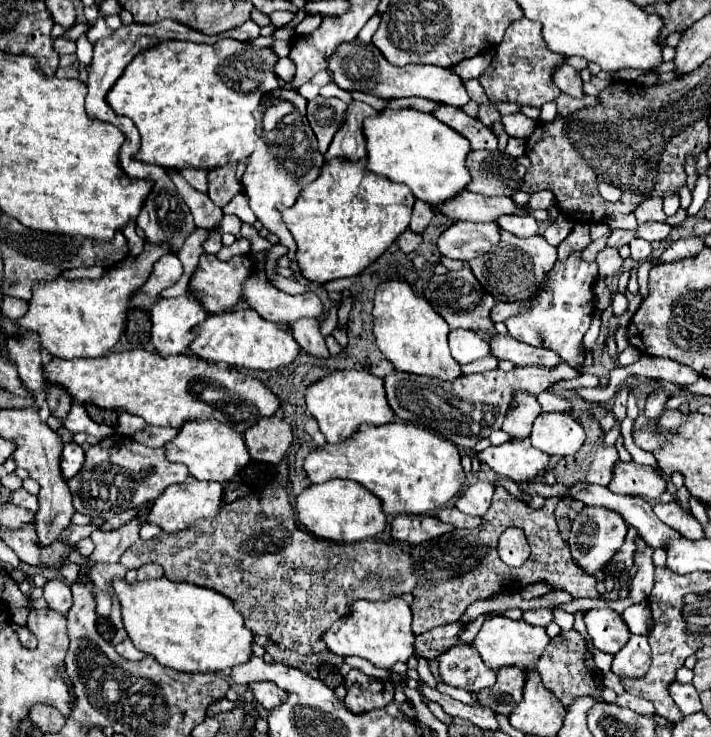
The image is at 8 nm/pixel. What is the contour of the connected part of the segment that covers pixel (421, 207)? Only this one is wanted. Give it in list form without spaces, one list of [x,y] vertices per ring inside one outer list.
[[[415,200],[409,228],[411,228],[411,230],[415,230],[417,234],[421,234],[421,232],[429,226],[431,218],[433,218],[433,208],[431,208],[431,206],[427,206],[427,202],[419,202],[419,200]]]

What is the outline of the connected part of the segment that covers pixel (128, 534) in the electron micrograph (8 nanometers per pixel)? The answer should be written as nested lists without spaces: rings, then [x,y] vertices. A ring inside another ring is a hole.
[[[145,514],[141,520],[131,520],[129,524],[121,526],[119,530],[103,532],[95,528],[91,532],[91,540],[95,542],[95,550],[91,554],[91,560],[95,562],[119,562],[121,554],[139,540],[139,526],[145,522]]]

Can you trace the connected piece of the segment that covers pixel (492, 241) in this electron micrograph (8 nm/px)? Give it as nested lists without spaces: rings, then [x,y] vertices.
[[[455,222],[437,240],[441,256],[469,262],[471,258],[489,252],[499,242],[499,226],[495,222]]]

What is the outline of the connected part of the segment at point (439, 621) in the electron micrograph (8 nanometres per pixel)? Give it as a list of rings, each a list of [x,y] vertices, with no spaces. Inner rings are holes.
[[[499,486],[495,488],[493,502],[487,514],[483,516],[479,528],[475,530],[455,528],[453,532],[413,546],[409,554],[411,560],[415,562],[415,568],[419,570],[419,582],[411,592],[415,598],[411,604],[413,612],[411,630],[415,634],[421,634],[431,628],[457,622],[471,602],[491,598],[493,594],[499,592],[517,592],[527,584],[537,582],[545,582],[555,590],[569,592],[571,598],[599,598],[600,594],[597,594],[595,588],[597,580],[575,564],[575,560],[571,558],[569,544],[563,542],[557,530],[557,522],[553,516],[555,504],[557,502],[553,502],[553,498],[547,498],[541,510],[533,510],[521,500],[513,500],[511,494]],[[511,526],[521,528],[531,546],[529,560],[519,568],[503,564],[497,554],[497,540]]]

